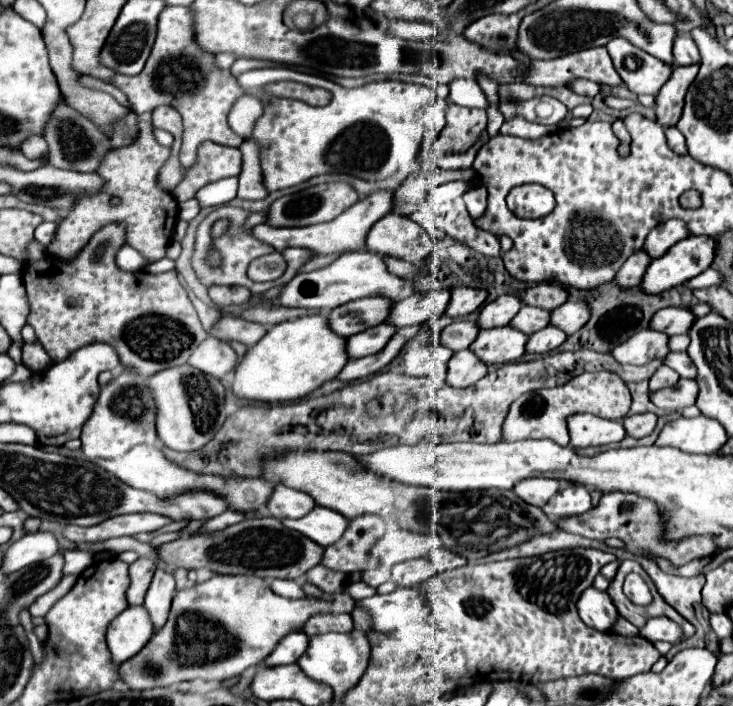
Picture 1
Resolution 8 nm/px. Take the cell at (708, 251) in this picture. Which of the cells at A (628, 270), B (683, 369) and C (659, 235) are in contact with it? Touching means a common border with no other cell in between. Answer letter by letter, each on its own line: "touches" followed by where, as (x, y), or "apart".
A: touches (646, 271)
B: apart
C: touches (672, 245)

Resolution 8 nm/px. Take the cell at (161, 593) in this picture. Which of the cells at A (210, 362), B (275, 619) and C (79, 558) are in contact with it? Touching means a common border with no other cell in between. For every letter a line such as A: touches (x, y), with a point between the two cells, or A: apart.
A: apart
B: touches (163, 624)
C: apart

